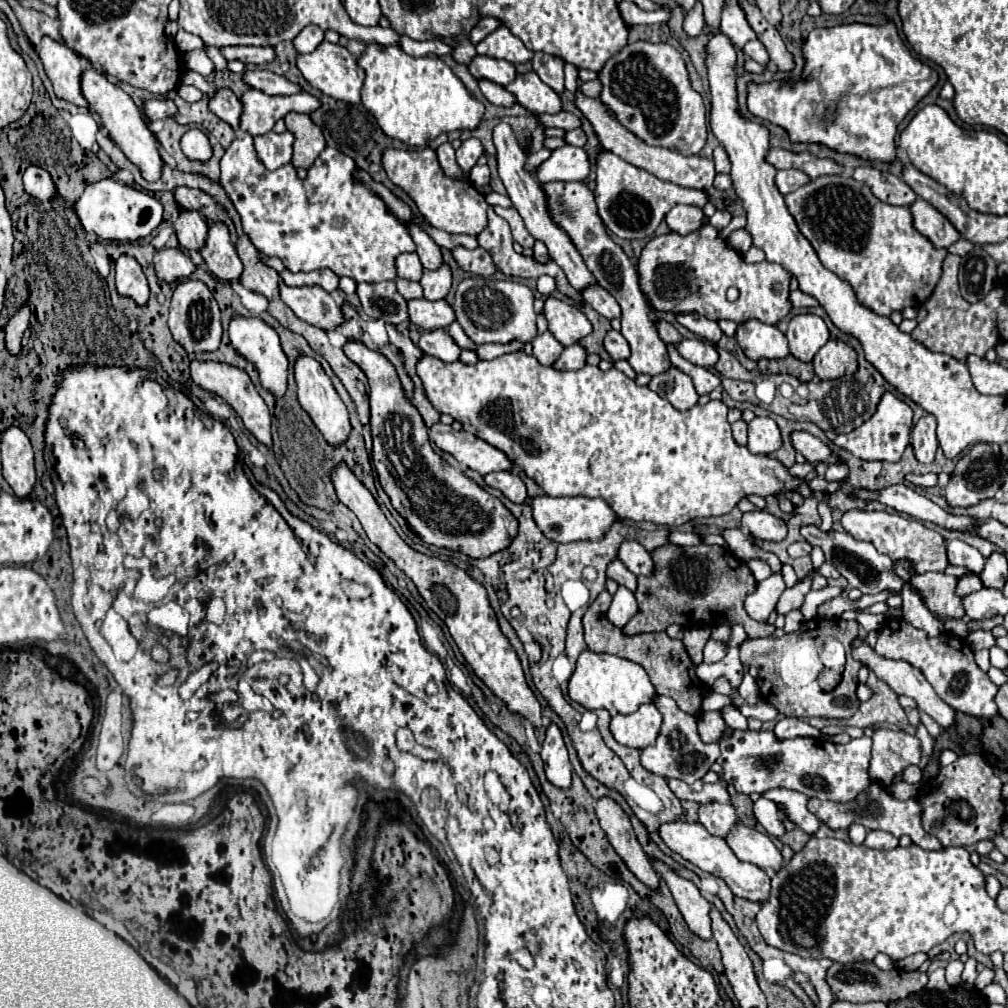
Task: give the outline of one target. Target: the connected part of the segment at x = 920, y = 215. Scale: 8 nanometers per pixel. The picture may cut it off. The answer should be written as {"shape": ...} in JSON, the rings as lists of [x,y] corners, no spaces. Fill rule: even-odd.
{"shape":[[[916,198],[910,210],[914,216],[914,228],[924,234],[936,248],[948,248],[950,244],[960,240],[960,232],[930,202]]]}

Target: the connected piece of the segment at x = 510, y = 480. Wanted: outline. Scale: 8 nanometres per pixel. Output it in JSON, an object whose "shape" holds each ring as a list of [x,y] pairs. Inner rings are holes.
{"shape":[[[492,472],[492,474],[486,474],[484,480],[486,480],[488,486],[498,488],[506,498],[510,498],[516,504],[524,504],[528,500],[526,484],[516,474],[510,474],[510,472]]]}

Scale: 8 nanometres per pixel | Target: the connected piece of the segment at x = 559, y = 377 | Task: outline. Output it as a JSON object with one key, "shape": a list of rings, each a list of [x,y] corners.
{"shape":[[[524,350],[512,352],[512,354],[504,354],[498,356],[494,360],[478,360],[474,366],[466,366],[460,360],[446,364],[440,362],[438,358],[432,356],[422,356],[418,362],[418,376],[422,378],[426,396],[430,398],[432,406],[442,412],[442,414],[450,414],[454,420],[458,420],[466,432],[486,440],[488,444],[496,446],[498,450],[506,452],[508,458],[512,462],[516,462],[528,478],[532,478],[548,496],[586,496],[586,498],[604,498],[612,510],[618,514],[618,518],[626,518],[626,520],[648,520],[654,524],[662,524],[668,528],[676,528],[682,526],[690,520],[696,518],[708,518],[708,516],[722,516],[728,514],[744,496],[748,494],[758,494],[758,496],[774,496],[780,490],[786,488],[798,488],[802,492],[804,498],[810,496],[808,484],[800,478],[794,478],[788,474],[788,468],[782,466],[778,460],[772,460],[764,454],[752,454],[746,446],[738,446],[732,438],[732,430],[730,424],[726,420],[726,404],[724,402],[714,402],[710,400],[706,406],[696,404],[694,408],[686,410],[686,412],[678,412],[666,398],[660,398],[656,392],[652,392],[648,386],[638,386],[634,380],[630,380],[626,374],[622,374],[616,368],[610,368],[608,372],[602,372],[598,366],[584,366],[576,372],[566,372],[566,370],[556,370],[552,366],[542,366],[534,356],[528,356]]]}

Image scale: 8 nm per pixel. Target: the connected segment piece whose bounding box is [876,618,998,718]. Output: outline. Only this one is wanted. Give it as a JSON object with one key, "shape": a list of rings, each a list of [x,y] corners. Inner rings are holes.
{"shape":[[[892,618],[886,620],[880,628],[876,652],[890,660],[906,660],[910,666],[918,668],[924,674],[924,678],[932,684],[936,694],[956,712],[964,712],[976,718],[992,718],[998,714],[998,706],[994,702],[998,686],[988,678],[986,672],[978,668],[970,646],[964,646],[960,638],[952,638],[952,634],[930,638],[924,630],[910,626],[906,620]]]}

